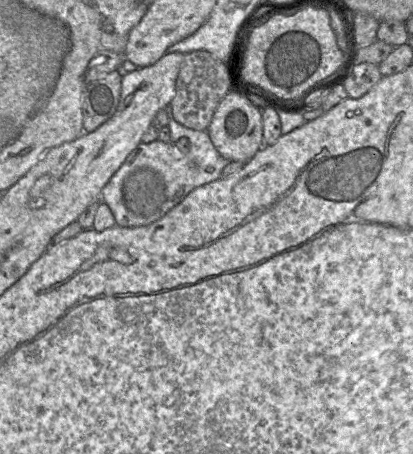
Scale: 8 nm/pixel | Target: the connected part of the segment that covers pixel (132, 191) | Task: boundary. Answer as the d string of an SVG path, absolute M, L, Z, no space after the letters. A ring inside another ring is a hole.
M173 117L169 120L168 128L172 143L158 140L152 143L141 142L102 189L101 202L110 208L117 226L143 227L160 220L194 189L221 178L222 170L230 162L217 151L207 131L186 128ZM182 137L187 138L190 142L191 149L188 155L181 153L175 146L175 142Z

